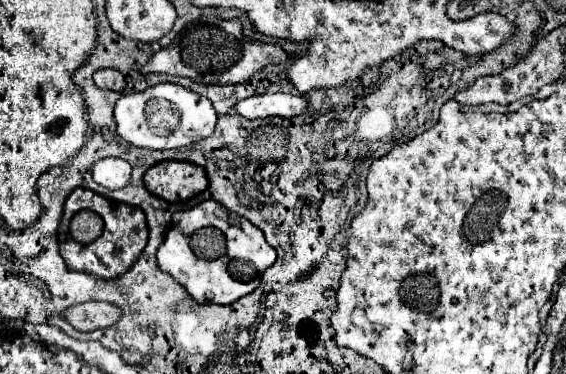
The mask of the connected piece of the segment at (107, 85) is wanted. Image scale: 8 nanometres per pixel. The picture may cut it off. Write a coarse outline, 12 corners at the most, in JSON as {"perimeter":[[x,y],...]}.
{"perimeter":[[100,69],[94,83],[100,89],[124,91],[124,77],[116,69]]}

